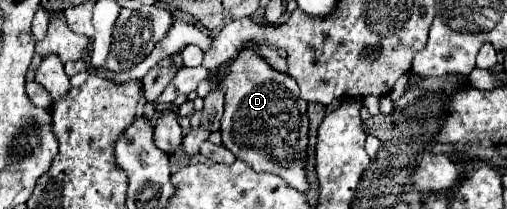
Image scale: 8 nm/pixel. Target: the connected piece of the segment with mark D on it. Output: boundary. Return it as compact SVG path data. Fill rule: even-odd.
M244 47L236 59L228 63L228 73L216 83L224 91L224 115L222 115L222 143L236 155L236 159L246 161L258 173L272 173L282 177L290 187L298 191L308 189L304 165L306 165L306 145L308 145L308 103L300 97L298 83L282 71L272 69L252 47Z

